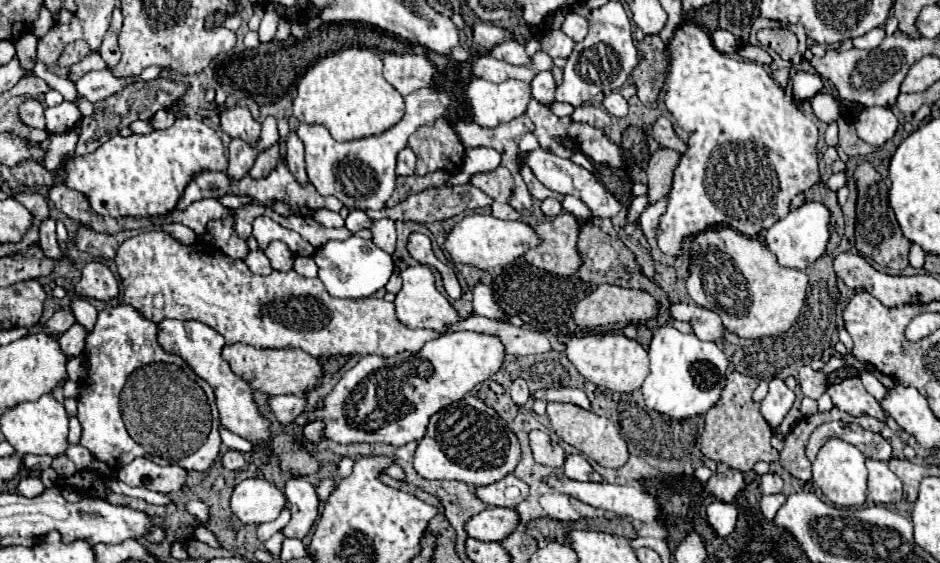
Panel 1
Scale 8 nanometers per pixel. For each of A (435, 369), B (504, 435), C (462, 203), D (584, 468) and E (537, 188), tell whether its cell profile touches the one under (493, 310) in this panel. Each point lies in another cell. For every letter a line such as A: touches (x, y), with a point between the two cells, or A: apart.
A: apart
B: apart
C: apart
D: apart
E: apart

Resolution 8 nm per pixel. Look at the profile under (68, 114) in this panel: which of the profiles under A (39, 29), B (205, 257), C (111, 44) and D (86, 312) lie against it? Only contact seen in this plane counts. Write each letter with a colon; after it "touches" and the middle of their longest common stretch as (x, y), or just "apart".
A: apart
B: apart
C: apart
D: apart

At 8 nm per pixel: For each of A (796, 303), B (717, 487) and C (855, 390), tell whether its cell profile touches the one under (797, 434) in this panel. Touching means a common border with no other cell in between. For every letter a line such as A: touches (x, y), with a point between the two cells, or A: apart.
A: apart
B: apart
C: touches (845, 412)

